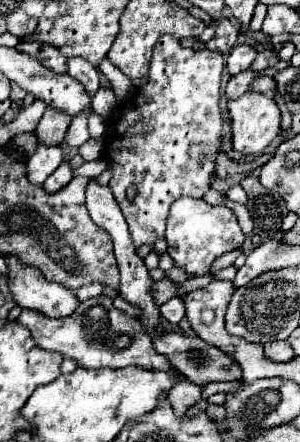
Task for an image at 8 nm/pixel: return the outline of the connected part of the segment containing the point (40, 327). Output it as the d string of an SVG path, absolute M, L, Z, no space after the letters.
M100 294L78 306L74 316L66 320L54 320L32 310L22 310L18 322L26 324L36 340L46 350L62 352L66 358L76 360L82 368L126 368L142 366L146 370L170 370L170 362L154 352L152 340L144 334L144 326L138 318L132 318L114 308L112 298Z

